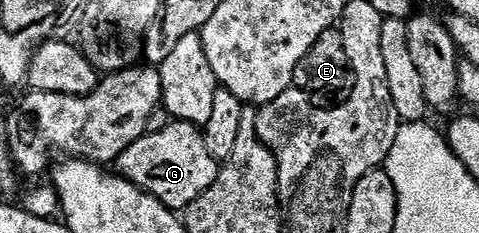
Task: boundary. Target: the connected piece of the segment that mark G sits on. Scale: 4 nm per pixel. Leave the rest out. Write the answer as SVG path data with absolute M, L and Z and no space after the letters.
M171 122L158 134L138 138L138 142L114 161L114 168L124 179L158 198L167 208L183 210L214 183L221 165L210 154L203 131L197 125Z

